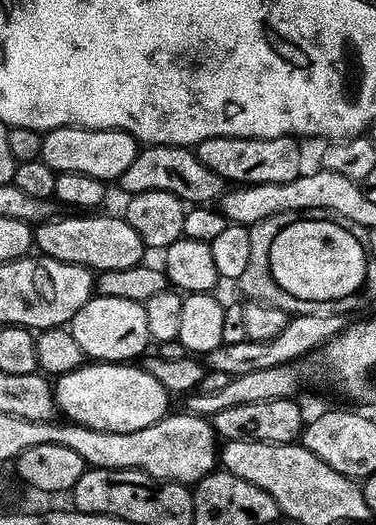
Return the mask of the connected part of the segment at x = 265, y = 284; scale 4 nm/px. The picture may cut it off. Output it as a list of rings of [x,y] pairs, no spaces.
[[[281,212],[280,214],[272,214],[268,218],[264,218],[260,222],[249,225],[249,257],[248,266],[244,272],[240,274],[236,281],[236,287],[246,295],[247,301],[255,304],[263,304],[264,306],[276,306],[276,310],[284,310],[290,316],[303,316],[304,314],[340,314],[346,316],[350,312],[356,312],[360,306],[356,302],[357,297],[345,296],[339,300],[325,300],[324,302],[312,302],[311,300],[301,300],[292,294],[288,294],[288,290],[284,290],[280,286],[280,282],[276,282],[276,278],[272,278],[272,270],[270,269],[270,250],[272,242],[276,238],[276,234],[280,234],[280,230],[284,230],[284,226],[288,226],[295,220],[295,213]]]

